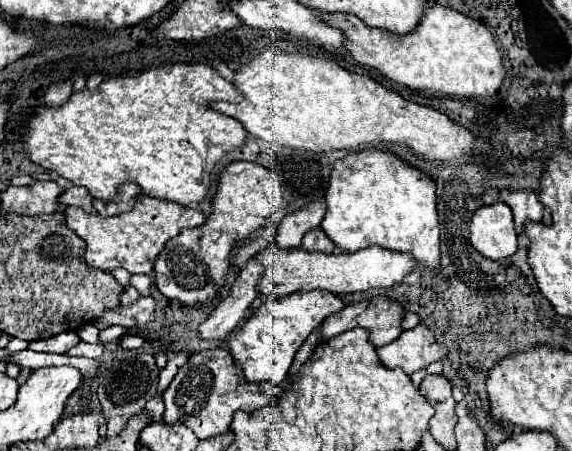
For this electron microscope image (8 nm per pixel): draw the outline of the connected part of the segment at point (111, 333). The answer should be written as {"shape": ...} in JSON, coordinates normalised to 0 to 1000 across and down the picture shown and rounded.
{"shape":[[[199,721],[185,729],[175,732],[173,752],[185,763],[206,749],[212,749],[222,738],[224,729],[213,723]]]}

